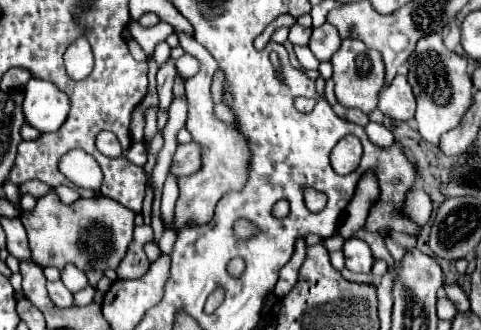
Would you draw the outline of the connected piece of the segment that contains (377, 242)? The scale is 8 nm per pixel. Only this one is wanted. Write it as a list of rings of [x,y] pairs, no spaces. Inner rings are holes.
[[[361,228],[354,234],[354,237],[364,240],[370,246],[375,260],[383,259],[387,262],[389,268],[393,267],[395,260],[387,250],[384,239],[379,233],[368,232]]]

